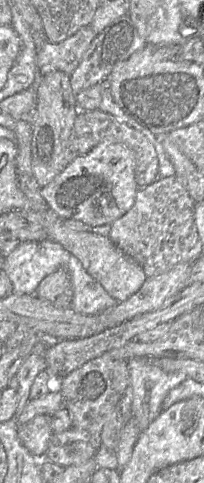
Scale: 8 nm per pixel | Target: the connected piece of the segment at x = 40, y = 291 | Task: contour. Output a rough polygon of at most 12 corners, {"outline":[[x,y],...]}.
{"outline":[[63,268],[44,277],[35,295],[70,307],[73,288]]}

